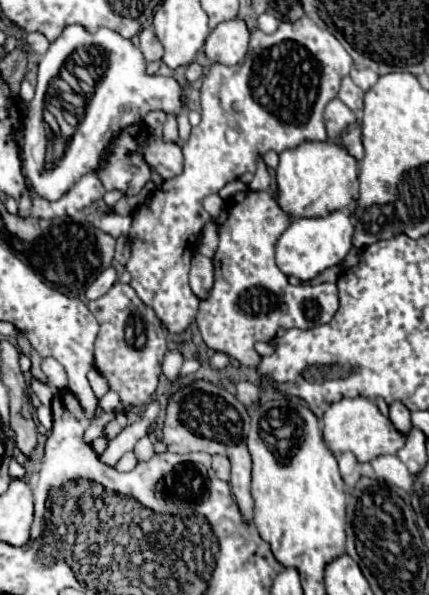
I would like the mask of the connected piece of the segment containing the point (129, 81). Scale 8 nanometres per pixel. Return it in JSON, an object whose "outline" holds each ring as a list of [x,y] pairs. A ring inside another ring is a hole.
{"outline":[[[68,26],[58,36],[56,42],[50,44],[48,52],[42,56],[38,64],[38,84],[36,96],[30,102],[30,114],[26,118],[26,138],[24,138],[24,166],[30,180],[30,188],[46,200],[60,200],[86,172],[96,172],[108,156],[108,146],[112,138],[132,126],[144,122],[144,116],[152,110],[162,110],[166,114],[178,116],[182,110],[182,88],[174,78],[168,76],[150,76],[146,72],[146,61],[138,46],[132,40],[120,36],[110,28],[100,28],[98,32],[90,34],[82,26]],[[74,54],[92,54],[92,62],[88,62],[90,76],[94,78],[94,94],[86,104],[86,114],[80,120],[76,132],[72,134],[70,142],[64,148],[60,158],[52,162],[46,160],[48,154],[48,124],[42,118],[44,110],[44,94],[50,86],[50,80],[58,76],[64,62]]]}

